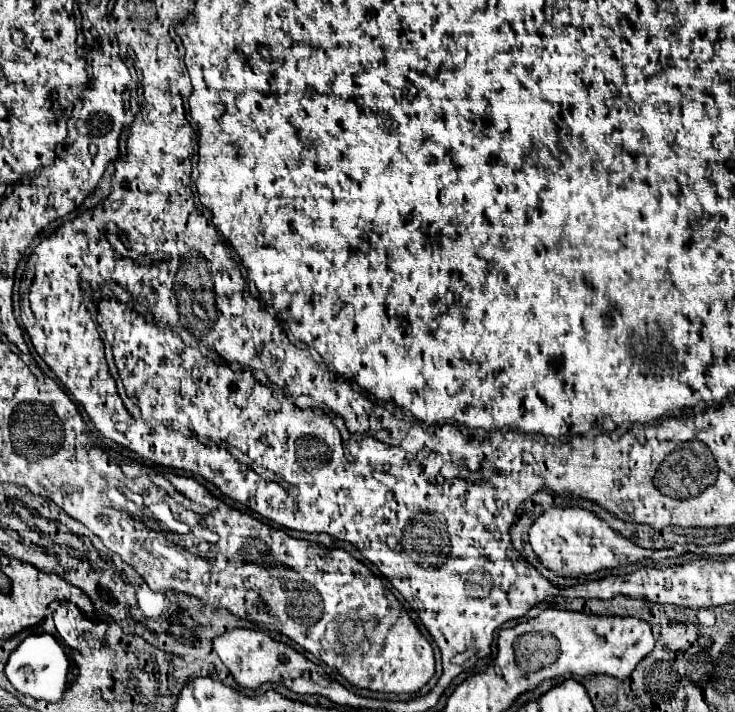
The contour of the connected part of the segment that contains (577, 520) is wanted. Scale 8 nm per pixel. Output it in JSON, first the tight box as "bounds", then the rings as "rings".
{"bounds":[530,507,704,577],"rings":[[[550,507],[544,515],[536,519],[536,523],[530,529],[530,545],[538,557],[538,561],[546,567],[558,573],[558,577],[584,577],[590,573],[598,573],[602,569],[614,569],[622,565],[632,565],[632,563],[642,563],[646,559],[658,561],[664,557],[676,557],[686,551],[694,553],[704,553],[700,547],[680,547],[678,551],[662,549],[662,551],[650,551],[634,545],[632,541],[620,537],[614,533],[604,521],[600,521],[596,515],[592,515],[586,509],[578,507]]]}

